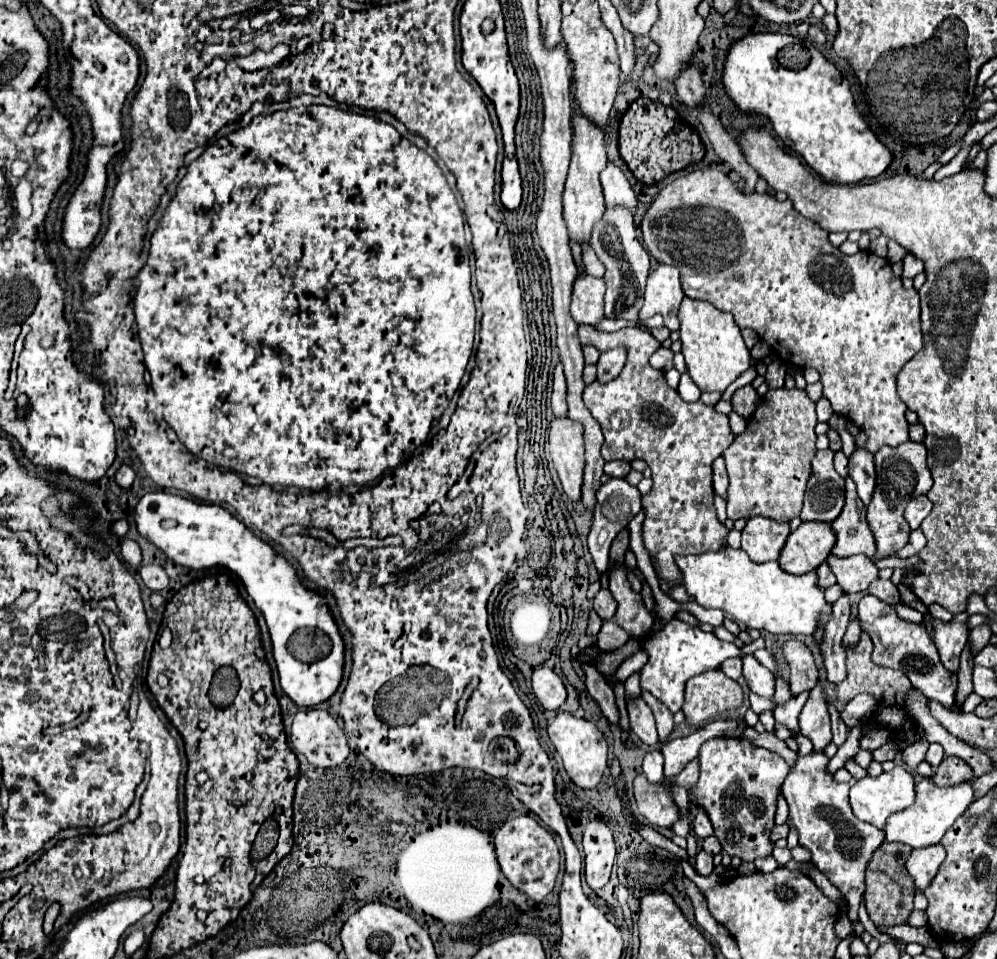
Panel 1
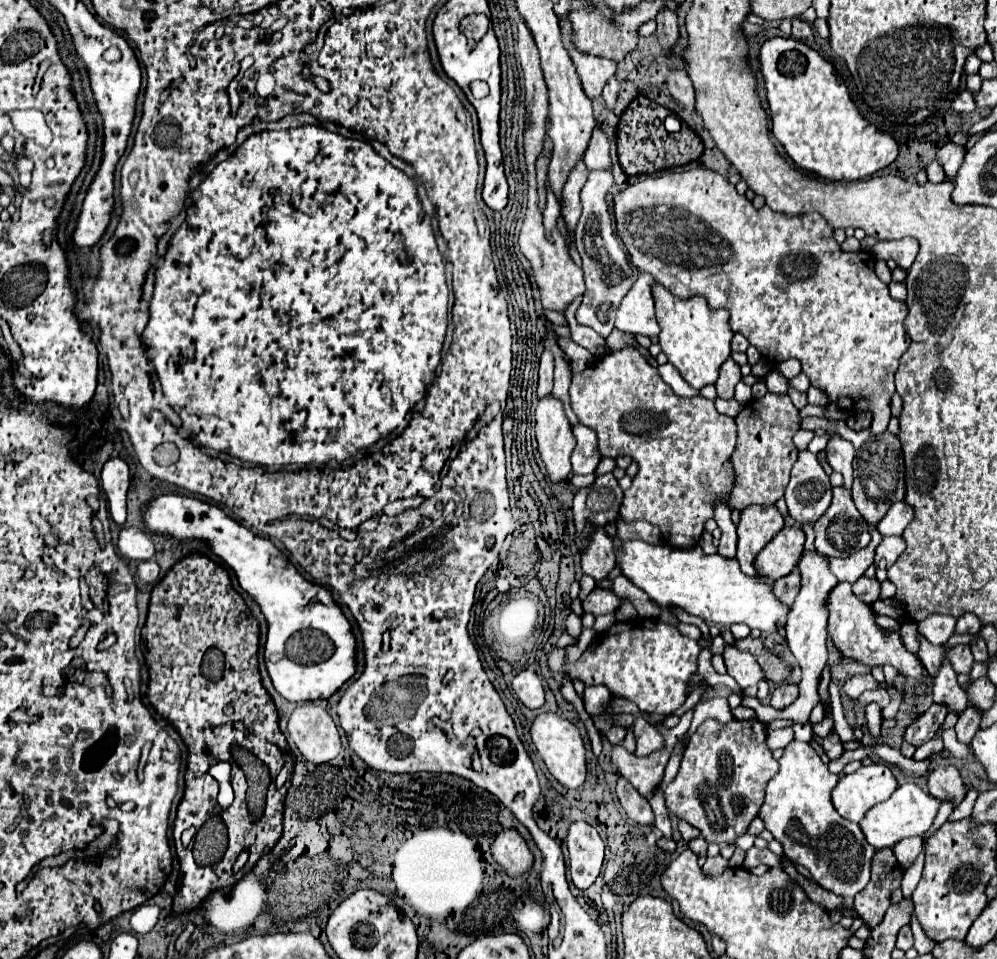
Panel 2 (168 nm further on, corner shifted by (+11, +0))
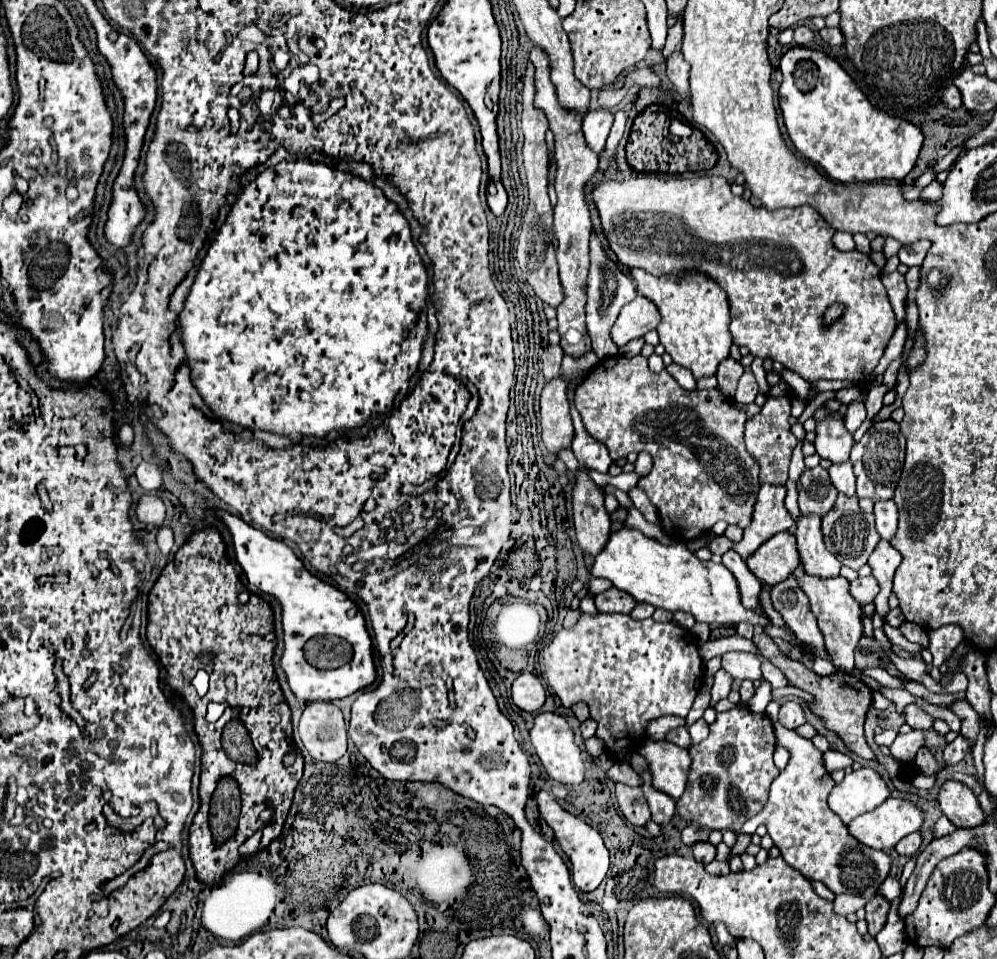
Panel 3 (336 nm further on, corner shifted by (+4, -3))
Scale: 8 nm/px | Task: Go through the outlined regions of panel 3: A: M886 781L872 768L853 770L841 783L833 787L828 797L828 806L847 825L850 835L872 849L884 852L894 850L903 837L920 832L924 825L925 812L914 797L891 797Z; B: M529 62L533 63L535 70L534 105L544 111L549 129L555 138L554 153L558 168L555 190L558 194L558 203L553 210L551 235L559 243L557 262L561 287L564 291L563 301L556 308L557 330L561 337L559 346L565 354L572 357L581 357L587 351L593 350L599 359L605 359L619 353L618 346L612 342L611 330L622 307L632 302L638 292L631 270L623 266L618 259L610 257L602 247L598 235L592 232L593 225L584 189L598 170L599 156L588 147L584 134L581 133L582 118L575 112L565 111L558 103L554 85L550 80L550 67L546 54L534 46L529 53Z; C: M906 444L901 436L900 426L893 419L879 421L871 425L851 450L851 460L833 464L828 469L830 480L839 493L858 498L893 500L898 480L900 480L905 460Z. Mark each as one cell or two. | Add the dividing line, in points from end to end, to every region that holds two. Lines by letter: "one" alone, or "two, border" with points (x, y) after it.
A: two, border (890, 797), (871, 810), (856, 816), (848, 825)
B: two, border (591, 231), (588, 239), (584, 306), (584, 322), (591, 349)
C: two, border (851, 460), (854, 478), (856, 495)

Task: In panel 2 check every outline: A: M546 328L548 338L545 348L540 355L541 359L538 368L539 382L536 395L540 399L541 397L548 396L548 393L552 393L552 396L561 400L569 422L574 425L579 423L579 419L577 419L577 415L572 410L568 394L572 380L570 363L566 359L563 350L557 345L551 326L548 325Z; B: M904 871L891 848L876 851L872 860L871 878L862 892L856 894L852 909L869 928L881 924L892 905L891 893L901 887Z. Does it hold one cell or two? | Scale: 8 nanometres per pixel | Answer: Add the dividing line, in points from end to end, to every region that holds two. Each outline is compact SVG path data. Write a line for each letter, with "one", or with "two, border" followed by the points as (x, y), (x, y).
A: two, border (546, 342), (553, 354), (552, 392)
B: one

